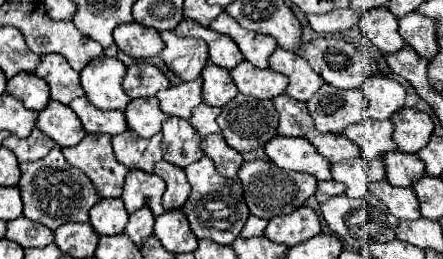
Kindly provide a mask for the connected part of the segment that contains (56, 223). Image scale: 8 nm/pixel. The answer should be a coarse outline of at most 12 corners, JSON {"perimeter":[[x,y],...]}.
{"perimeter":[[60,147],[22,163],[24,217],[52,231],[100,201]]}

